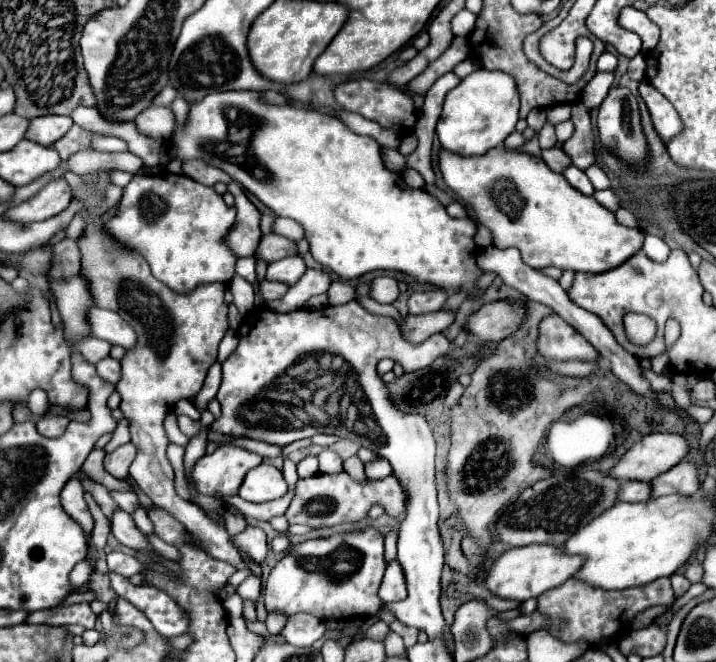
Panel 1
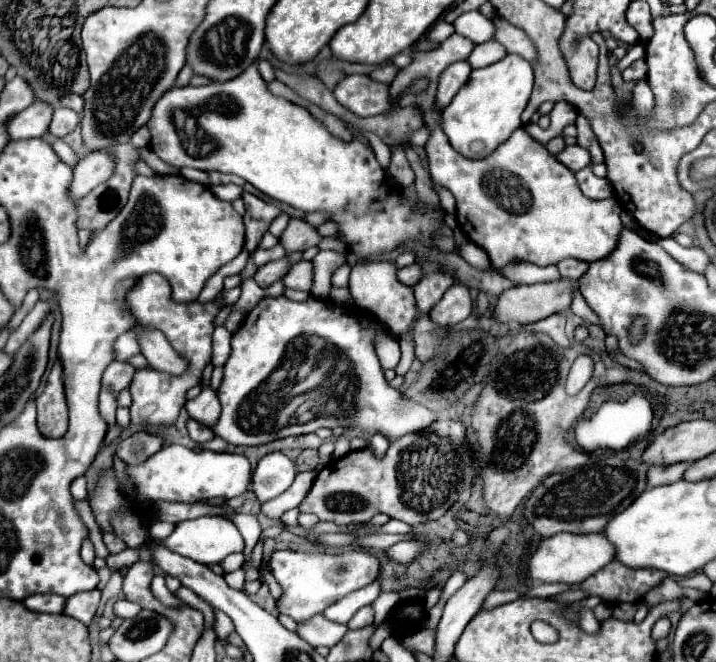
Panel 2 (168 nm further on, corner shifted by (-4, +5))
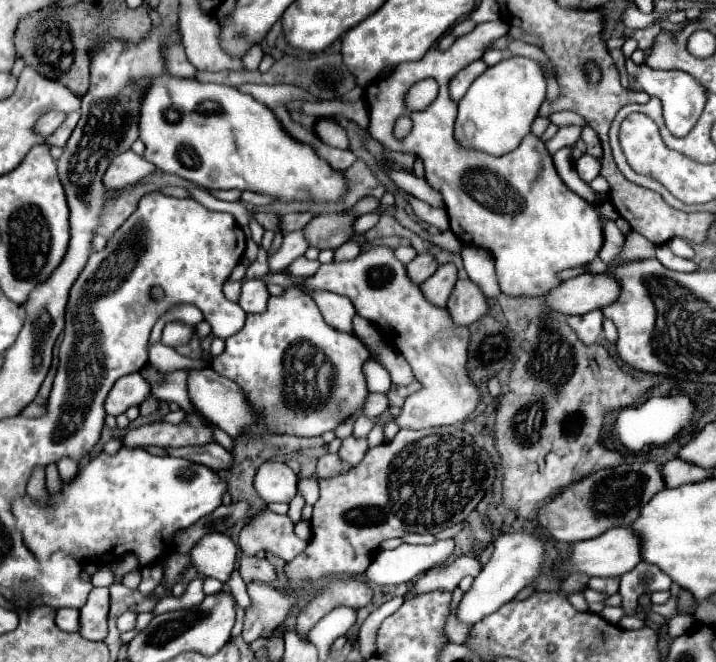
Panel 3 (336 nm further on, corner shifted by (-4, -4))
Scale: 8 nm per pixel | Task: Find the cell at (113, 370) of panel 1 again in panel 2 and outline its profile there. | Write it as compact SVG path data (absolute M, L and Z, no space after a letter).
M111 362L103 374L103 386L99 396L99 412L107 424L115 424L117 396L121 390L129 388L135 376L135 368L129 362Z

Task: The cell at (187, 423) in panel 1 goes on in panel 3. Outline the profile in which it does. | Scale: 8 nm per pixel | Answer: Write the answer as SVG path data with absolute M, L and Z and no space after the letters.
M211 441L207 445L199 445L199 447L181 447L181 449L167 449L169 455L175 457L185 457L191 459L195 463L207 465L211 469L229 469L233 459L231 453L227 449L223 449L219 443Z

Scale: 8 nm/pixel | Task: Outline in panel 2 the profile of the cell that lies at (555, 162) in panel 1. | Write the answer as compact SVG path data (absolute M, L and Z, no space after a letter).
M575 144L575 146L567 146L567 148L557 156L557 160L563 162L569 170L579 172L581 168L585 168L585 166L591 164L591 154L589 154L585 148L581 148L581 146Z

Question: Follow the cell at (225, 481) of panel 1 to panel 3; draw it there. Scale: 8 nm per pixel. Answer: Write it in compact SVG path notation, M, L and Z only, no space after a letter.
M121 447L117 455L101 453L99 457L91 459L69 485L63 485L63 495L51 497L45 509L27 497L13 501L13 515L19 521L19 529L27 547L41 561L47 561L57 549L73 553L79 561L89 559L95 563L109 563L113 561L113 557L129 551L137 555L143 567L165 557L163 553L169 553L175 531L185 529L215 511L223 503L223 495L227 493L227 489L227 481L221 479L217 471L207 469L205 465L177 457L155 457L145 449Z

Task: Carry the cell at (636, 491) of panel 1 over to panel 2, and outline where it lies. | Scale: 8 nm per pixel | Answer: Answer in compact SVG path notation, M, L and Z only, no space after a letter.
M679 462L679 464L667 464L667 466L651 466L647 472L647 482L649 488L653 486L663 486L663 484L673 484L683 478L683 472L689 468L689 462Z

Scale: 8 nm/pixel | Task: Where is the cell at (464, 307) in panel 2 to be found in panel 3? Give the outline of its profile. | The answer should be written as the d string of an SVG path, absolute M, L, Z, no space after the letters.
M469 279L457 281L457 285L447 301L447 311L451 313L451 319L455 321L455 325L465 327L485 315L487 299L483 297L481 289L473 281L469 281Z

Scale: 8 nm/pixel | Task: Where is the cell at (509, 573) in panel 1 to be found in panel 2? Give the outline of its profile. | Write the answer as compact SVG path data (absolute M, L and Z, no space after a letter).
M561 532L551 538L545 538L533 558L529 560L531 566L531 580L541 580L541 582L565 582L565 584L581 584L587 580L587 576L595 574L603 566L615 560L615 546L607 540L603 532L595 534L569 534Z

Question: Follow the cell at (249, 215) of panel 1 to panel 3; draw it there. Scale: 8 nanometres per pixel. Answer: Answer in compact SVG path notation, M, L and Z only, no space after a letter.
M289 213L289 215L285 215L285 217L279 217L281 231L283 231L283 233L299 231L299 229L303 229L303 227L309 223L311 217L313 217L311 213Z

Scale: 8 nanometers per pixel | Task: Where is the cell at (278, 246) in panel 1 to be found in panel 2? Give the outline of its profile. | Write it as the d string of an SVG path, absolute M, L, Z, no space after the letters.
M291 218L289 226L285 228L279 240L287 252L303 252L311 246L317 246L323 240L323 236L317 232L317 226L309 224L307 220Z

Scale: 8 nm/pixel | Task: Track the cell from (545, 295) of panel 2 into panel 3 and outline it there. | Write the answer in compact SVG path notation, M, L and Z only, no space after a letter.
M583 273L569 281L557 285L547 295L543 295L545 305L551 311L563 315L583 315L613 303L619 295L619 285L609 275Z

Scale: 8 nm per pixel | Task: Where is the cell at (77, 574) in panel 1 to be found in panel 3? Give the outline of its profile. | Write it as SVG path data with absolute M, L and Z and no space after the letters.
M37 467L33 471L31 479L27 484L28 494L38 501L41 505L46 505L49 499L49 493L45 485L45 470Z

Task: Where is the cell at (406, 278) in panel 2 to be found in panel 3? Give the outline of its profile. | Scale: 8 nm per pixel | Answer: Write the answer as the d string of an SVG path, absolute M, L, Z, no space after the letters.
M429 253L417 255L409 265L407 265L407 275L415 285L421 285L427 277L431 277L437 271L437 263Z

